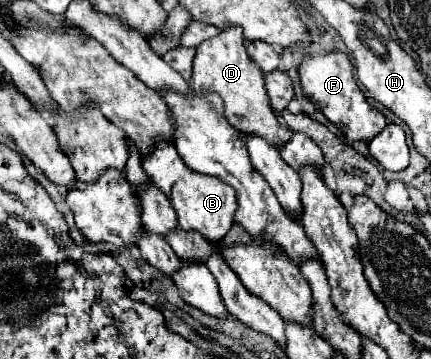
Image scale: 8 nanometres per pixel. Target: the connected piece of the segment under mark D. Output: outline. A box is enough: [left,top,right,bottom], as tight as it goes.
[190,27,292,149]

